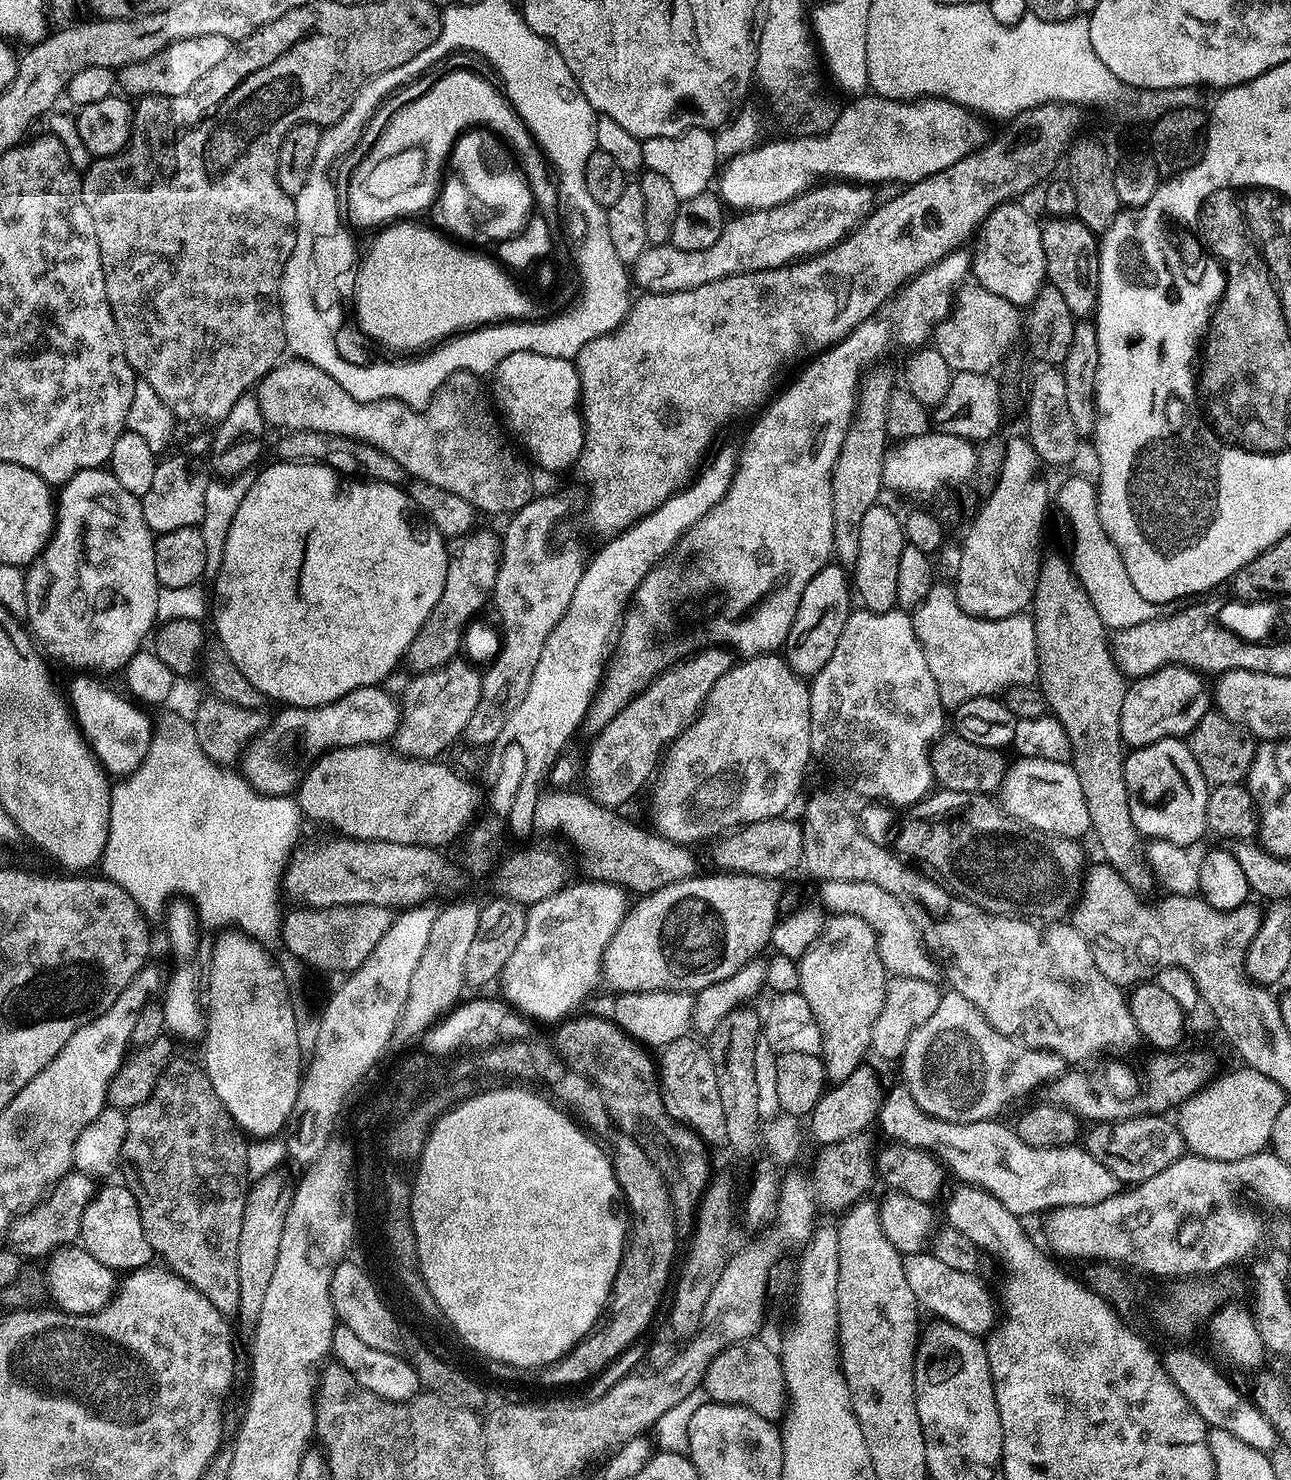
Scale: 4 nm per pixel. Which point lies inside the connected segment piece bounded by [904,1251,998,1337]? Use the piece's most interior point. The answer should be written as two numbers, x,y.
959,1298

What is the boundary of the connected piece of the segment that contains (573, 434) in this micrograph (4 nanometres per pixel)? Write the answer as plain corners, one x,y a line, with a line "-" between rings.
533,352
506,354
490,380
495,411
507,431
524,443
525,453
528,451
548,472
564,472
579,461
584,445
584,418
580,379
572,360

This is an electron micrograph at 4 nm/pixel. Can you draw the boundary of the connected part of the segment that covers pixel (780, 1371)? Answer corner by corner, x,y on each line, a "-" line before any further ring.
760,1338
738,1342
713,1357
704,1374
702,1391
709,1401
737,1404
754,1410
758,1418
766,1418
773,1422
783,1421
790,1405
784,1367
777,1349
763,1344

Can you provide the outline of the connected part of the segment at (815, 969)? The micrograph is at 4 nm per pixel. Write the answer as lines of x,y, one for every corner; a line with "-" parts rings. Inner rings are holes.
832,914
825,919
824,929
800,957
800,993
810,1002
814,1018
822,1030
822,1059
828,1079
839,1082
850,1078
865,1063
872,1043
870,1034
882,1002
890,974
878,954
874,930
862,918
850,914

